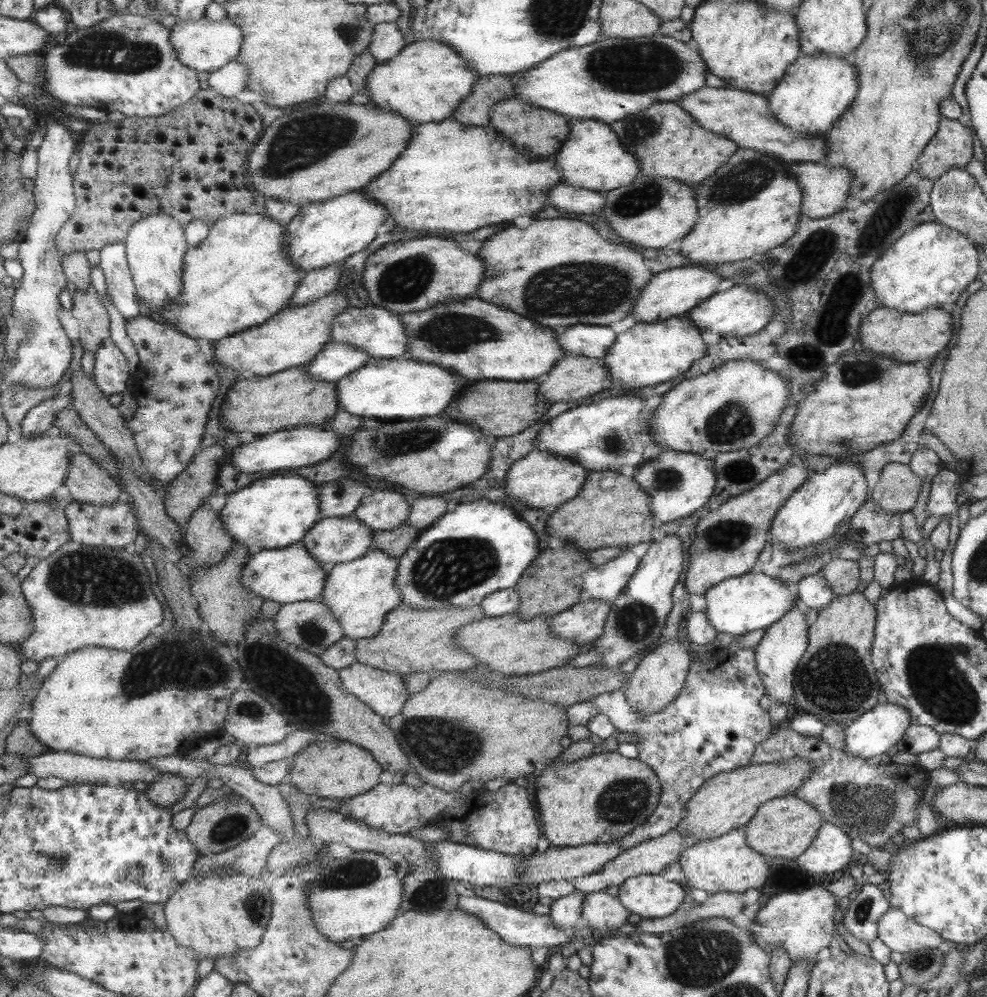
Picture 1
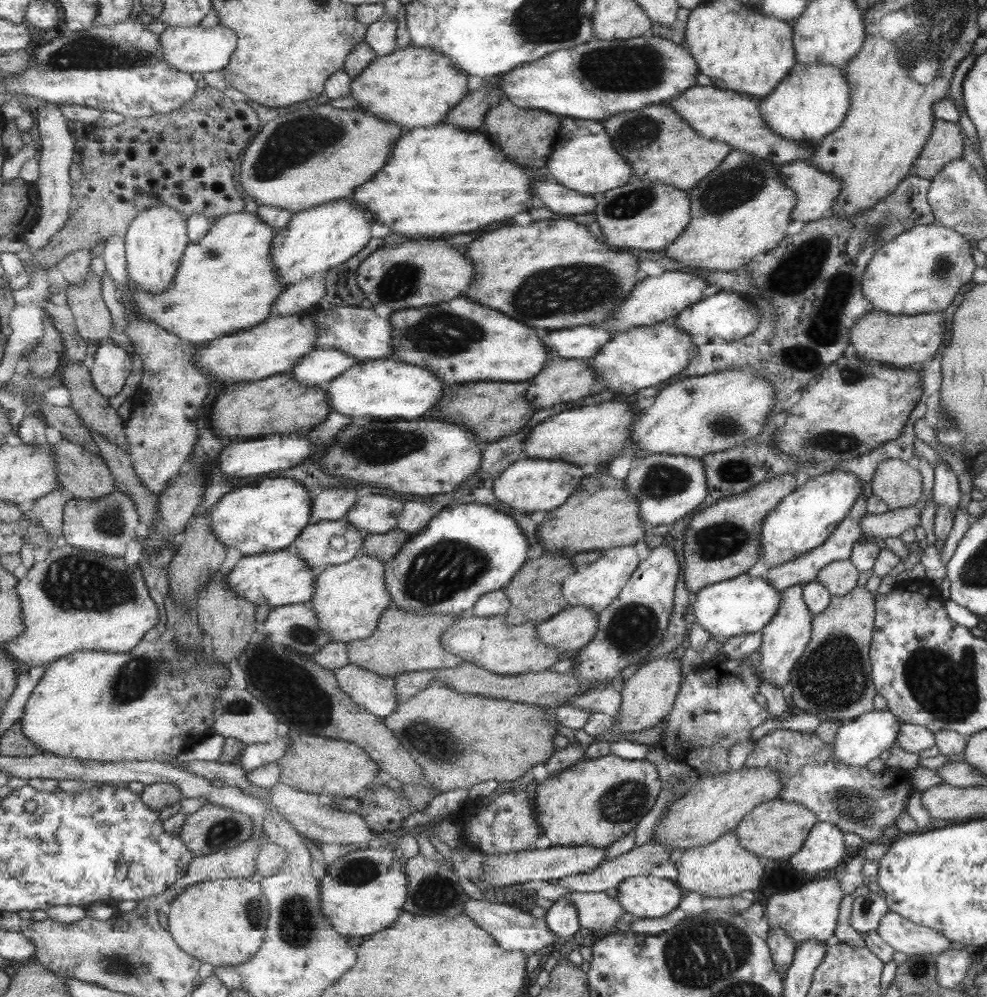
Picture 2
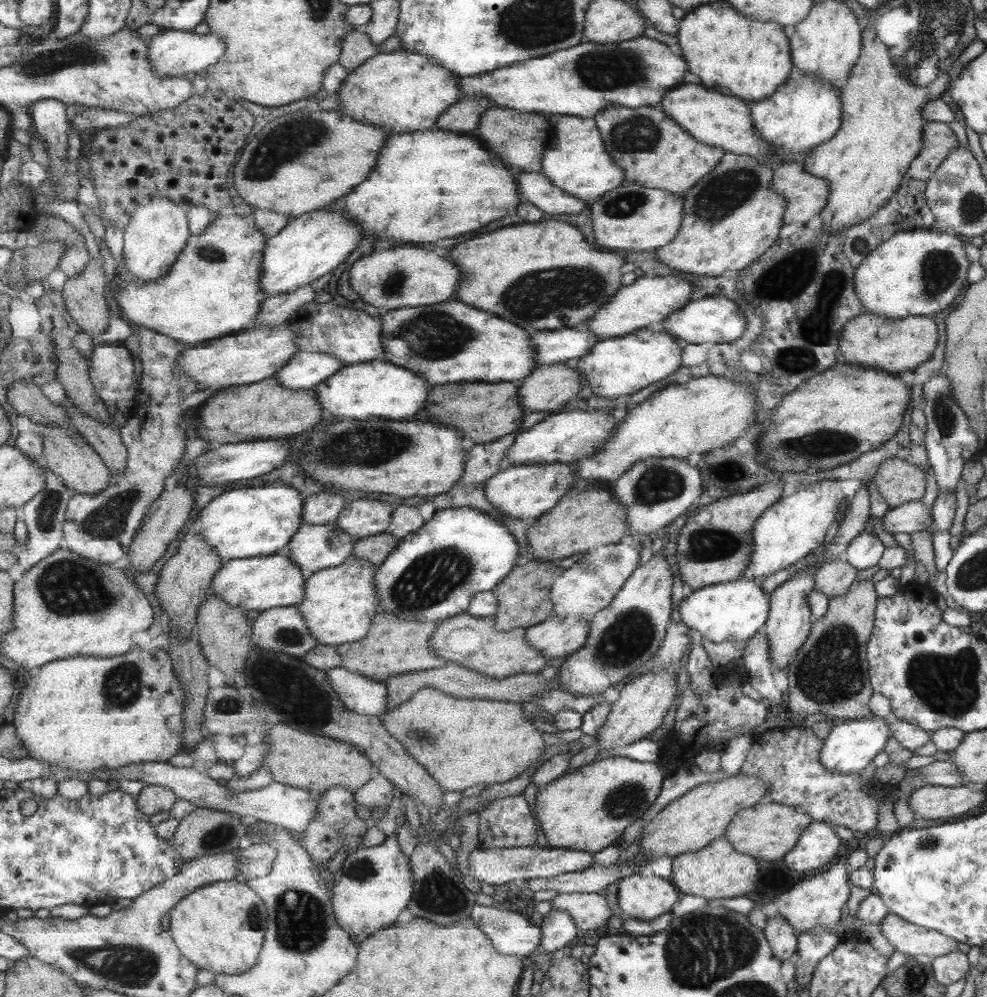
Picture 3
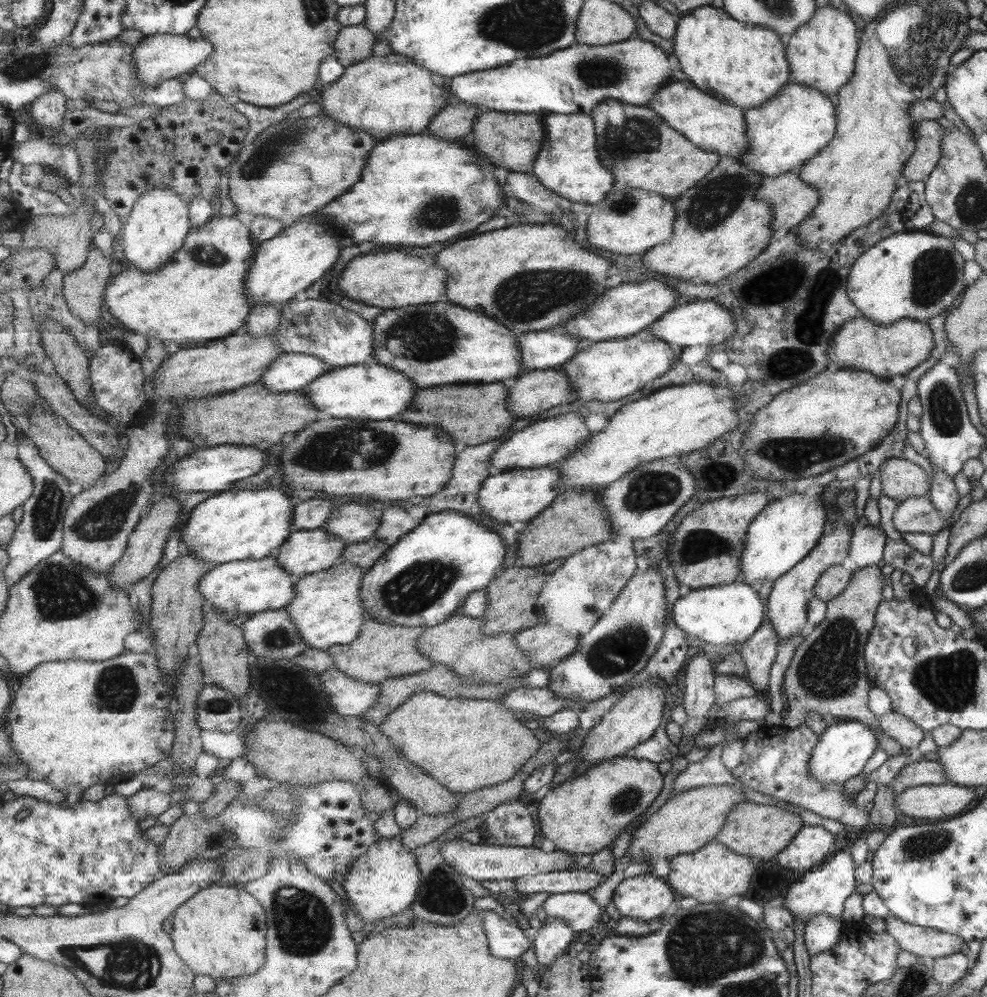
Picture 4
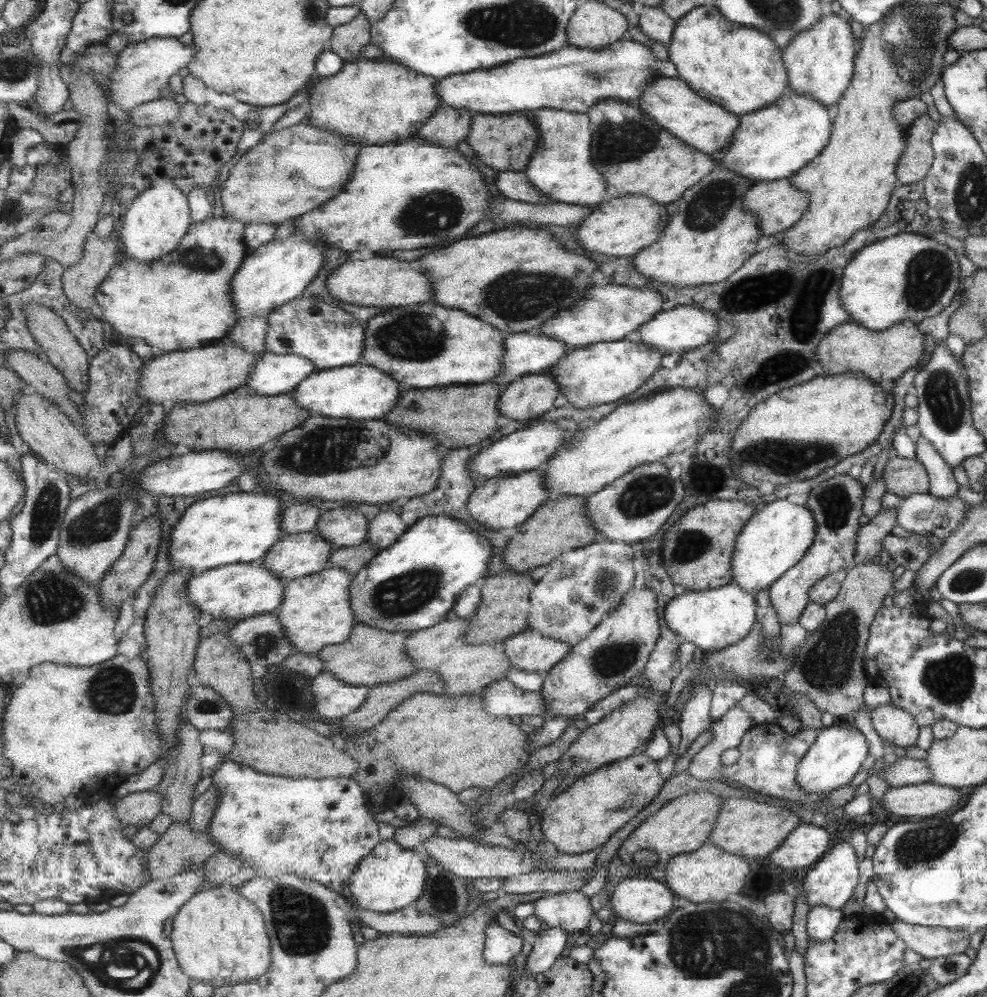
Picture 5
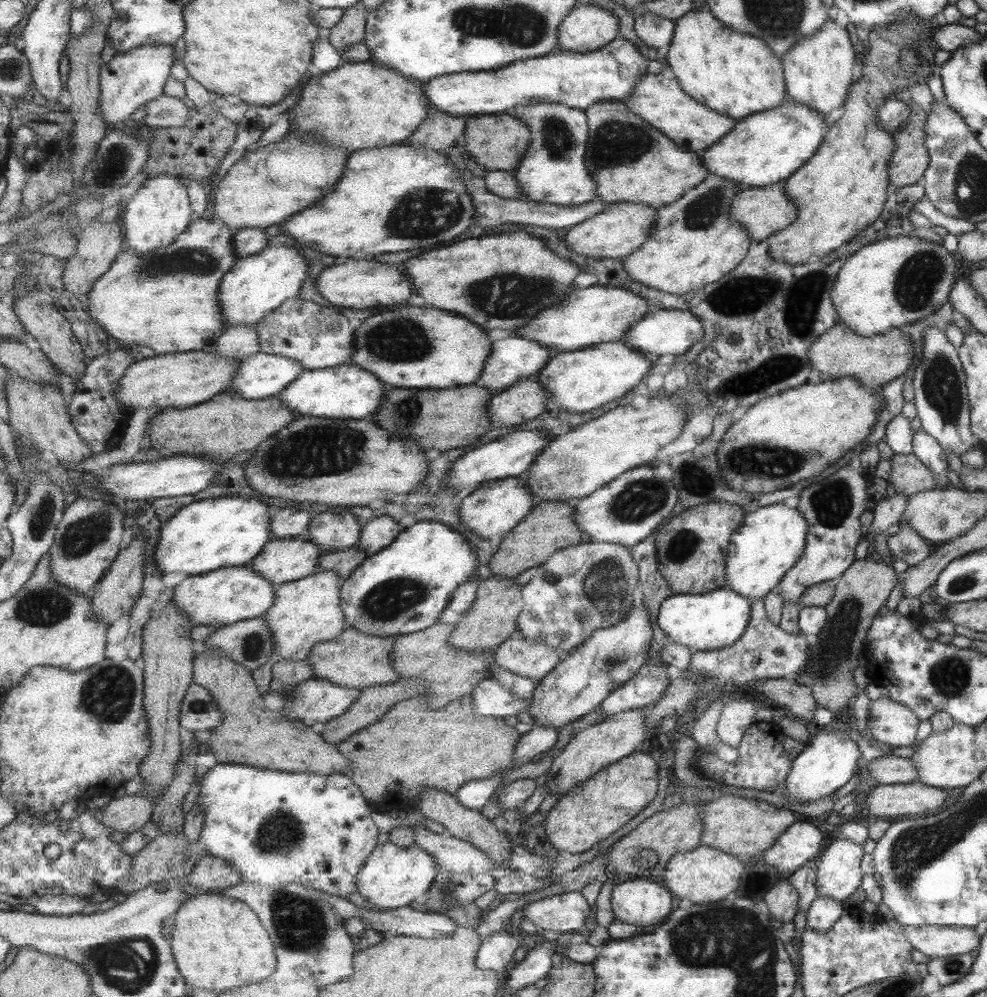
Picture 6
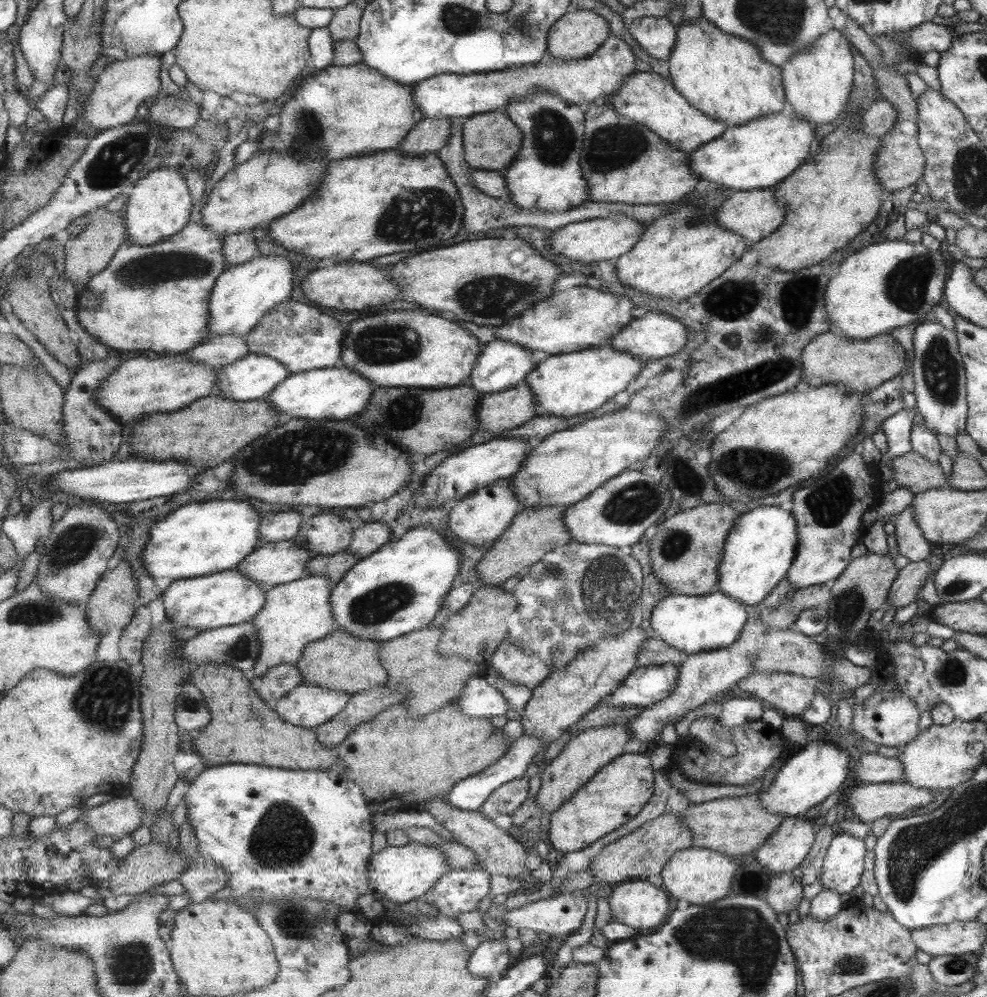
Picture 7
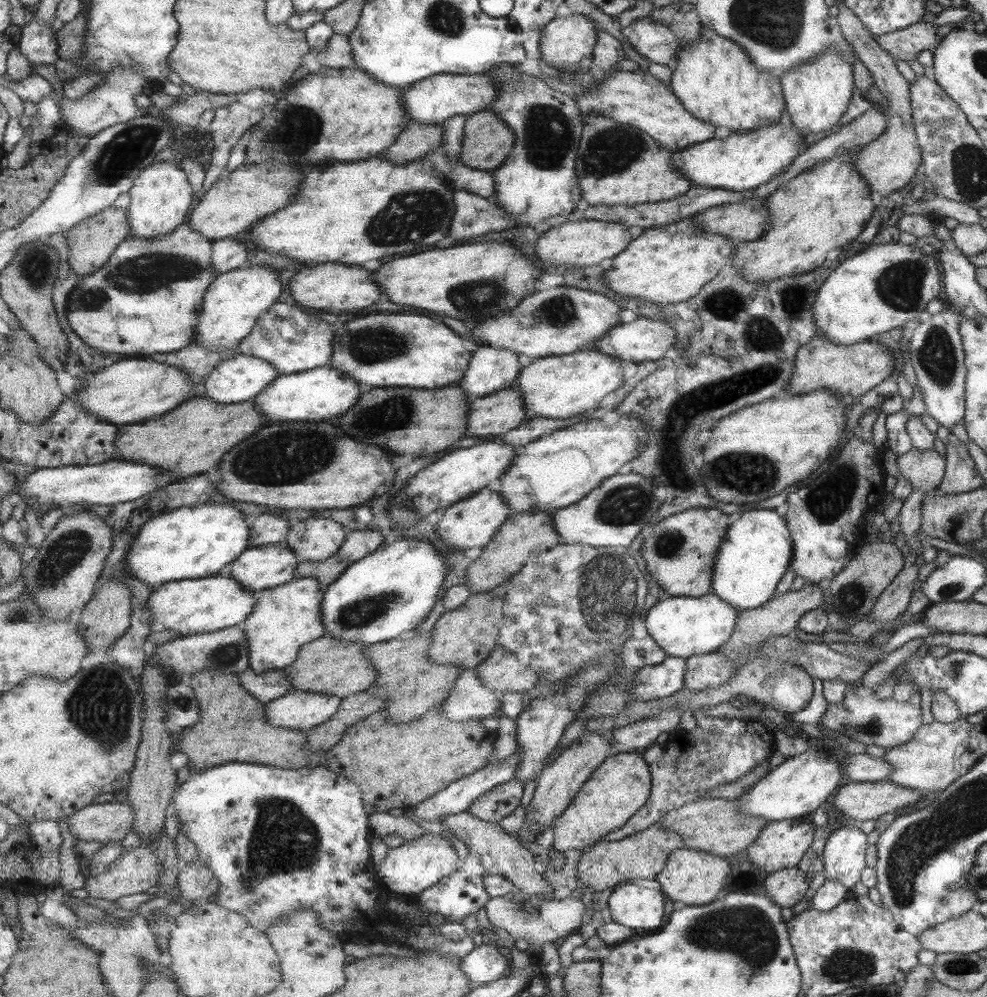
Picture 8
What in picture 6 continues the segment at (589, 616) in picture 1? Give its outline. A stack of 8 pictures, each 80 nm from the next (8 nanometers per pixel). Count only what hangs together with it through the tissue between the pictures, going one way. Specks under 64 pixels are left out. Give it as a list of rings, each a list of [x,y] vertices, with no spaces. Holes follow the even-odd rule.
[[[516,635],[508,639],[494,654],[496,663],[515,675],[541,682],[552,671],[562,655],[544,643],[529,643]]]

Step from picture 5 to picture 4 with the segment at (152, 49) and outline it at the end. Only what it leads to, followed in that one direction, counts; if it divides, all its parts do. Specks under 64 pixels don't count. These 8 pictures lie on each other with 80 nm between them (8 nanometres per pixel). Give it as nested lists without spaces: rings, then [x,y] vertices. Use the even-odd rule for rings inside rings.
[[[163,34],[145,36],[133,49],[132,56],[138,78],[148,86],[158,86],[183,72],[194,72],[198,64],[205,62],[213,51],[211,42],[202,37],[191,39],[187,35]]]

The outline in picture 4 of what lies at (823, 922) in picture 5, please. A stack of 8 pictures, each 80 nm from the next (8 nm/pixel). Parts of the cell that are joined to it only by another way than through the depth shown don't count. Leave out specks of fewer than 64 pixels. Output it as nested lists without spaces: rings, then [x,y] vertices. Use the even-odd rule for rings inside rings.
[[[819,913],[813,915],[804,924],[804,943],[807,947],[809,956],[822,950],[831,948],[840,935],[841,927],[840,918],[831,916],[830,914]]]

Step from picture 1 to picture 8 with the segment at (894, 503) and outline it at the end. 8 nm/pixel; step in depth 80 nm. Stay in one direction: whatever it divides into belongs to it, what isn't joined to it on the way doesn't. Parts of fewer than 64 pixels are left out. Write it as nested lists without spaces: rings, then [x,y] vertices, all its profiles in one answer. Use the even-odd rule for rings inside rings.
[[[912,446],[905,454],[897,456],[896,466],[898,472],[910,480],[913,490],[924,493],[937,487],[945,474],[945,459],[932,448],[923,450]]]

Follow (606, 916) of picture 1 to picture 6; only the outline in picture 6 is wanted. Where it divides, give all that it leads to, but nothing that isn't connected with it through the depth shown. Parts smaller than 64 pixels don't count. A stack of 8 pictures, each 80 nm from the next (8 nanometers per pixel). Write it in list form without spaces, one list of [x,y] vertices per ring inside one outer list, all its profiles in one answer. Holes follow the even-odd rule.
[[[577,891],[545,897],[524,906],[522,918],[530,920],[547,934],[569,933],[584,926],[589,912],[582,894]]]

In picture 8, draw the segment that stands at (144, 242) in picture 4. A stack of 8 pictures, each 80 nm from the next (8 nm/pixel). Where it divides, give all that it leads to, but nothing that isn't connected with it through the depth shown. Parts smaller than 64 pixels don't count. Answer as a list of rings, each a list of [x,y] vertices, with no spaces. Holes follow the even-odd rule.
[[[175,161],[157,162],[143,170],[131,188],[131,207],[128,209],[133,235],[154,239],[154,236],[170,233],[185,222],[194,200],[194,188],[186,172]]]

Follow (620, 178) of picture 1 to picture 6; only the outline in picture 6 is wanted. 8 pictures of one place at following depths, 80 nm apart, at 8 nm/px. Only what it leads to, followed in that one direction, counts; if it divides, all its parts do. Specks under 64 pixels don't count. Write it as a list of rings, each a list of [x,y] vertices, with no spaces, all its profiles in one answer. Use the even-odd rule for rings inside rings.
[[[552,102],[515,107],[512,113],[529,127],[533,135],[521,166],[514,172],[527,201],[575,206],[597,199],[595,178],[586,168],[586,144],[589,139],[586,113],[566,104]]]

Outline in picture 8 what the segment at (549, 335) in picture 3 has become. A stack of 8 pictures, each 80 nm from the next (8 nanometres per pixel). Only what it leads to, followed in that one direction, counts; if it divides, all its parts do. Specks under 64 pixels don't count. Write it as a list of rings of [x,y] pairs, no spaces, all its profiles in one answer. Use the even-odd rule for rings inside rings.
[[[480,345],[475,348],[466,373],[457,385],[472,401],[477,396],[513,388],[522,368],[516,352]]]

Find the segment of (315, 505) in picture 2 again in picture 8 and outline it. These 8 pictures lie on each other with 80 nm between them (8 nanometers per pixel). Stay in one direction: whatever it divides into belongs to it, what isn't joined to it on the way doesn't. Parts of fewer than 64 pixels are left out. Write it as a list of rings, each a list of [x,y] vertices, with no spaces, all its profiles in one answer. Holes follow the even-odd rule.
[[[270,513],[259,516],[250,524],[250,546],[262,547],[287,540],[293,522],[291,518],[273,516]]]

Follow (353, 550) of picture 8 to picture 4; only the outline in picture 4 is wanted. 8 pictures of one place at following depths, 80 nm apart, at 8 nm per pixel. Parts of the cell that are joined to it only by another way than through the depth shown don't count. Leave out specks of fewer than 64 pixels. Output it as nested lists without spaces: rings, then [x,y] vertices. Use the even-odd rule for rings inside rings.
[[[401,504],[389,506],[381,513],[380,525],[375,537],[380,538],[392,547],[403,536],[414,531],[421,522],[421,519],[409,516]]]

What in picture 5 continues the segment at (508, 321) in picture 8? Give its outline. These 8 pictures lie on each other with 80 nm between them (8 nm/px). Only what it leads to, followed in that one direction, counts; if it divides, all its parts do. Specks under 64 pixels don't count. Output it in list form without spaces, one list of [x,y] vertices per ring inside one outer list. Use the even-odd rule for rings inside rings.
[[[617,284],[591,286],[583,299],[573,307],[559,311],[553,319],[547,319],[536,332],[562,342],[565,344],[564,348],[569,350],[595,343],[618,341],[630,338],[643,323],[663,310],[666,306],[661,304],[663,304],[661,296],[652,287],[627,288]]]

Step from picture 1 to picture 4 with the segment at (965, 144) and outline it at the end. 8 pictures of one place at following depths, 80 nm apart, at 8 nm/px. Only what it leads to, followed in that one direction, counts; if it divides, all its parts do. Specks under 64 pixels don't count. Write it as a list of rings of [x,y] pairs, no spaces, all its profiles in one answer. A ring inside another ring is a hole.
[[[922,120],[914,125],[915,150],[903,164],[901,180],[924,182],[942,158],[941,140],[945,129],[935,120]]]

